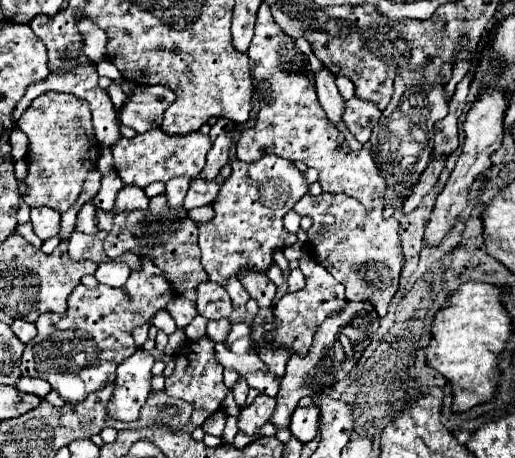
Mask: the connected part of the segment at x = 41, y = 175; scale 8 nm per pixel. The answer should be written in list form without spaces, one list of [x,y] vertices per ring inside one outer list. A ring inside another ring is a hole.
[[[46,91],[32,101],[16,123],[30,139],[28,151],[28,193],[24,201],[30,207],[52,207],[58,213],[68,211],[82,193],[82,185],[90,171],[96,169],[100,143],[94,137],[92,115],[86,101],[72,95]]]

